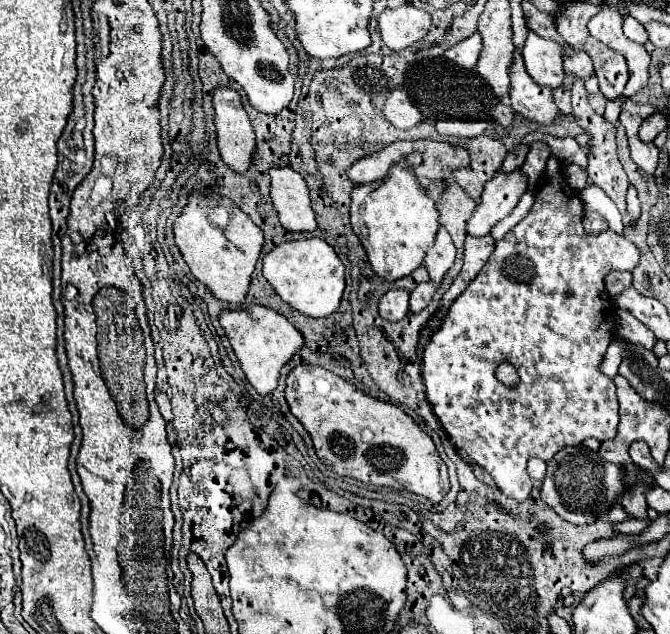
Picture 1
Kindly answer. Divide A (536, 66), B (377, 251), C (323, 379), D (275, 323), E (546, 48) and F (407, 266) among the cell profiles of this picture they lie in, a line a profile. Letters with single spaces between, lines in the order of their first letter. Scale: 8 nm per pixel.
A E
B F
C
D

